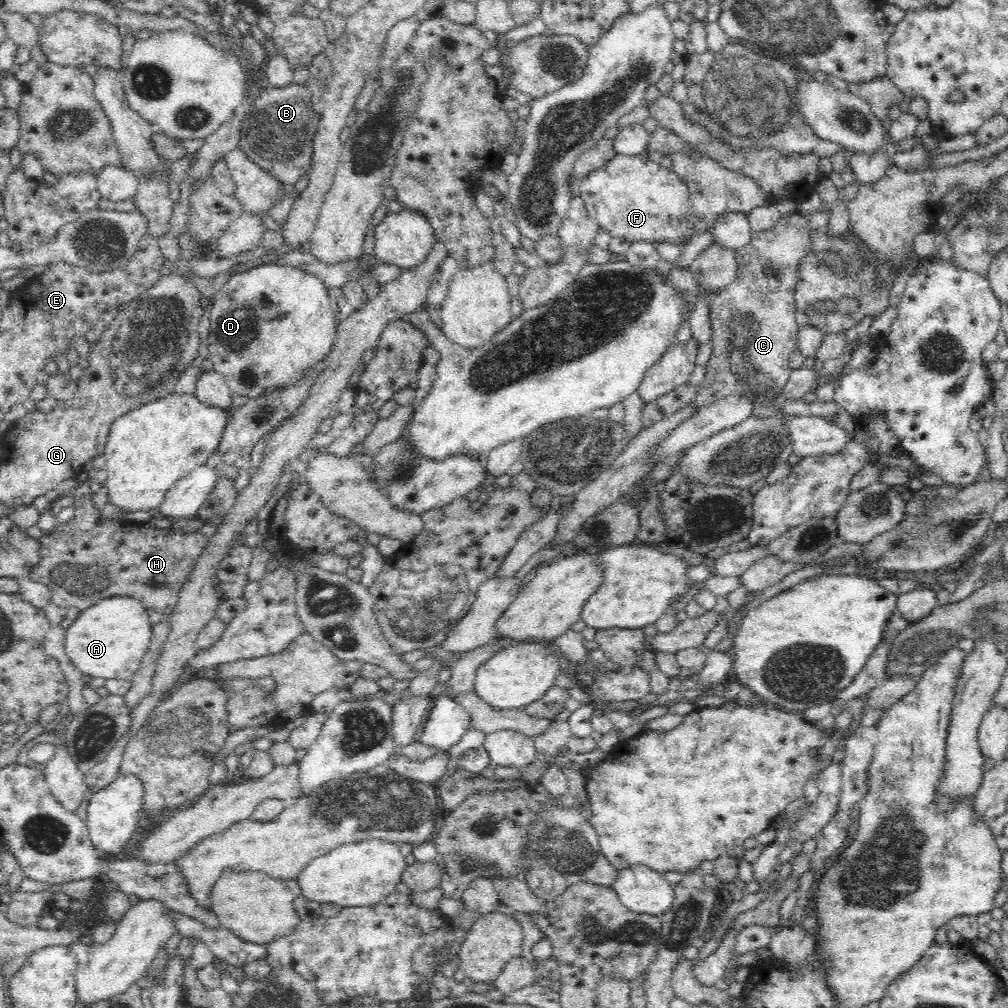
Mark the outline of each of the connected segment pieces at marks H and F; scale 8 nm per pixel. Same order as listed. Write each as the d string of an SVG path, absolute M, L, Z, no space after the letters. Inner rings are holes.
M89 480L75 486L70 493L75 499L75 515L67 523L59 523L57 533L43 535L39 539L43 547L42 562L30 578L44 584L50 591L51 602L67 610L69 607L86 609L103 597L130 596L147 610L172 613L181 585L205 548L208 538L198 531L172 534L168 529L152 527L148 522L138 524L103 516L92 502Z
M647 151L613 156L581 179L579 188L588 215L612 239L630 244L668 242L682 249L698 235L699 220L695 220L691 189L673 167L664 168Z

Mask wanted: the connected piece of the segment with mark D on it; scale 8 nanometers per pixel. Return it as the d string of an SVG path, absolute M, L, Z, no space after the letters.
M268 263L252 267L247 271L232 275L228 281L222 285L211 299L210 306L210 325L208 335L208 352L213 367L223 374L226 384L229 386L233 395L246 396L248 399L255 399L262 395L271 394L274 391L287 390L288 387L299 387L305 385L311 378L311 372L322 366L323 360L331 353L337 338L337 323L334 311L330 308L327 288L316 275L301 270L278 266Z

